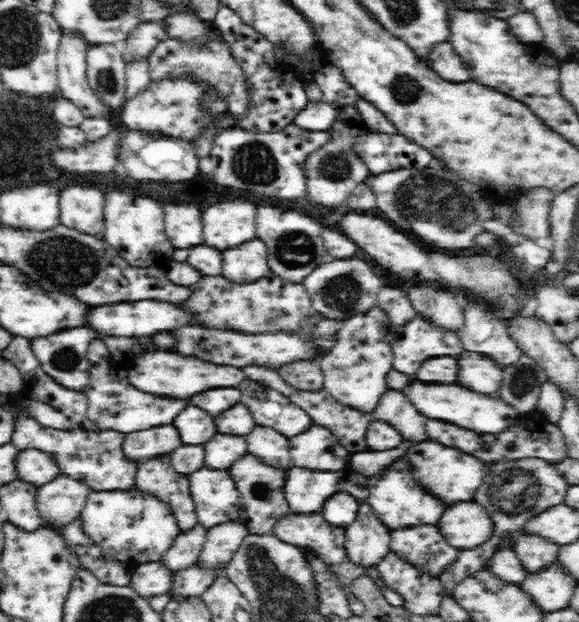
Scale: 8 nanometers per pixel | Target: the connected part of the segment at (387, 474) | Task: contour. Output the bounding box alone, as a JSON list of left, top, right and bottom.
[368,458,449,530]

